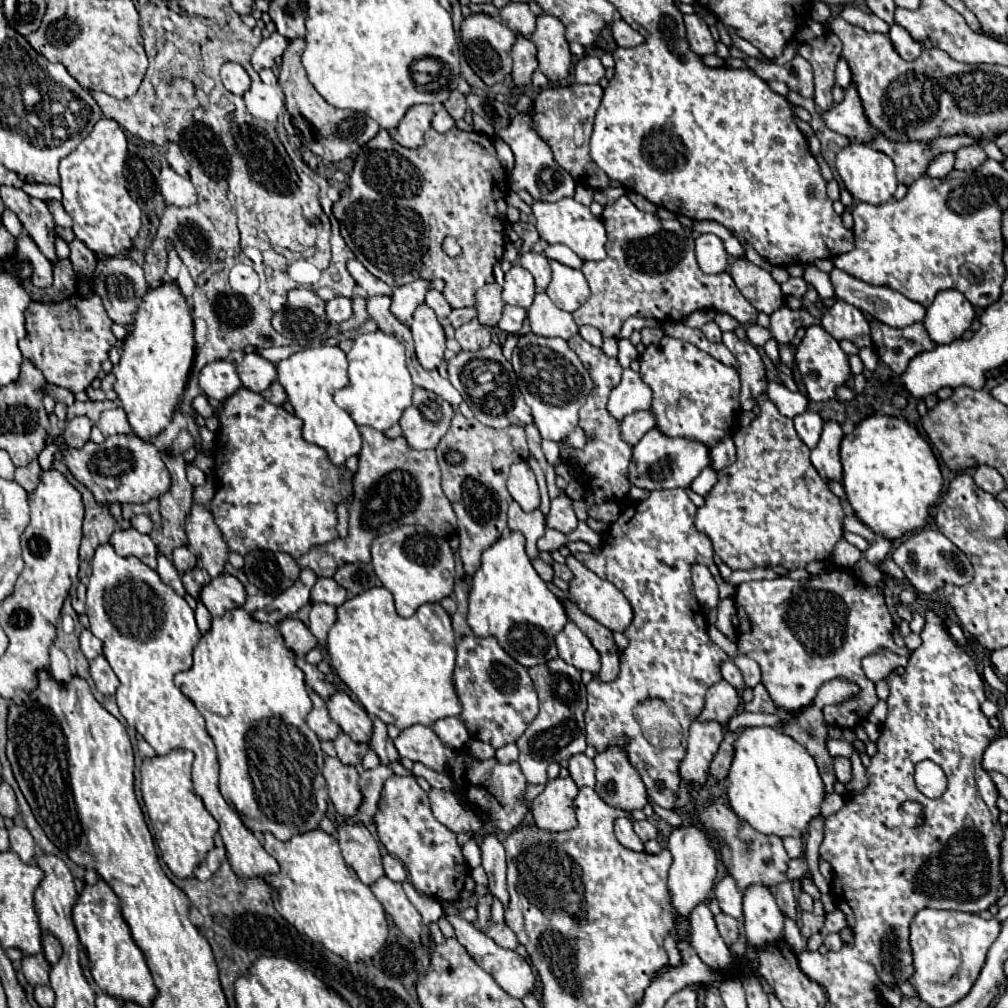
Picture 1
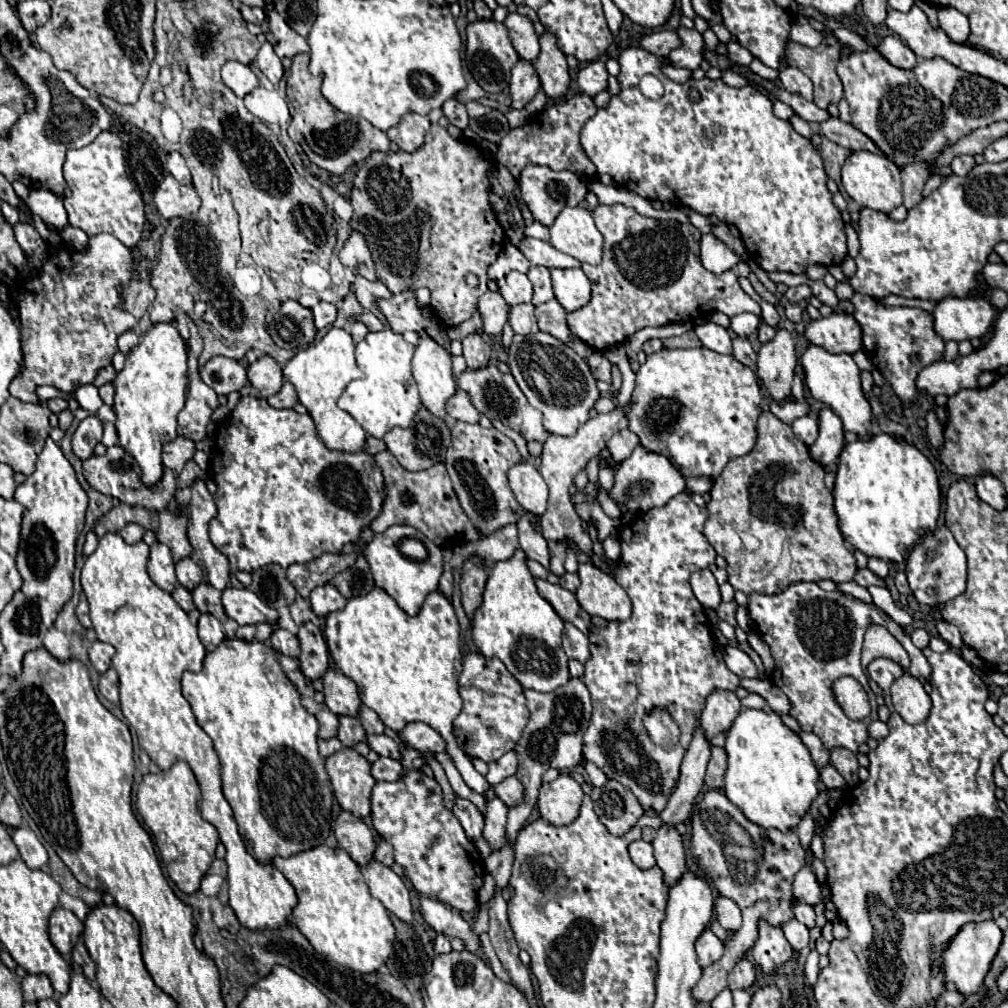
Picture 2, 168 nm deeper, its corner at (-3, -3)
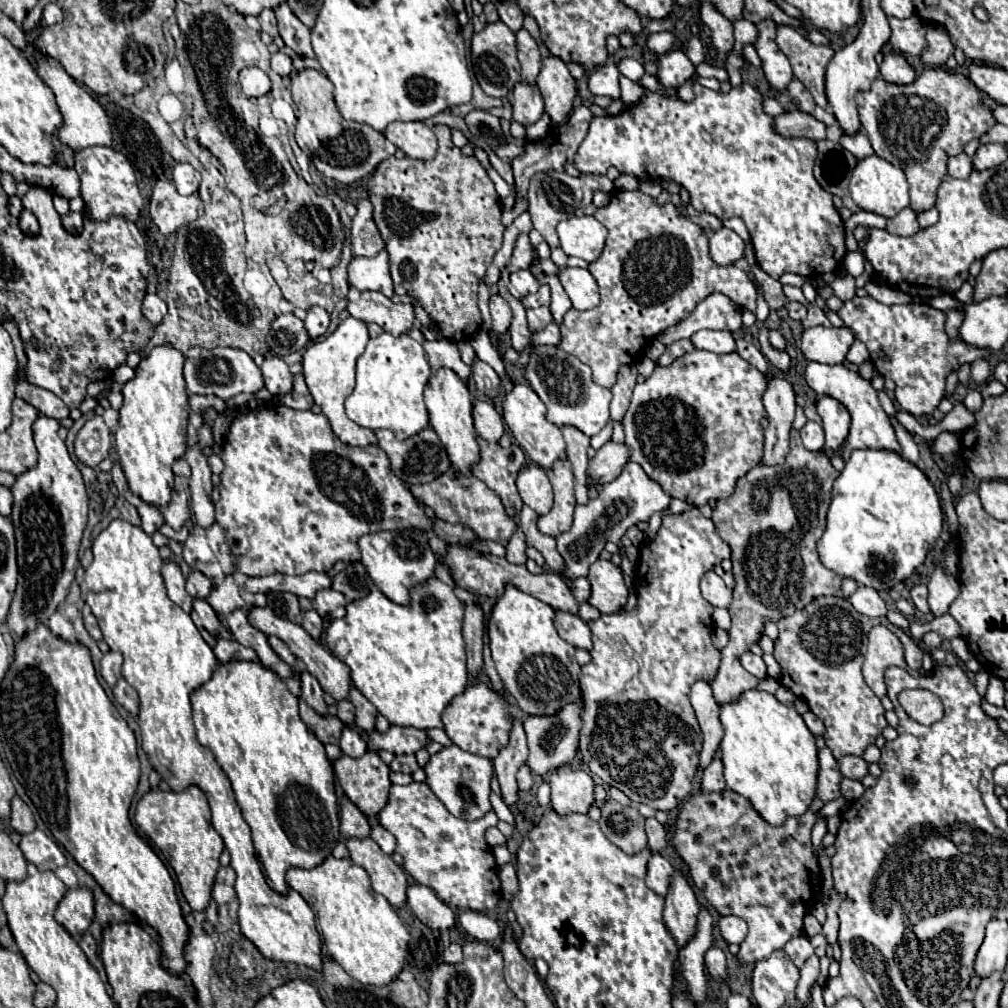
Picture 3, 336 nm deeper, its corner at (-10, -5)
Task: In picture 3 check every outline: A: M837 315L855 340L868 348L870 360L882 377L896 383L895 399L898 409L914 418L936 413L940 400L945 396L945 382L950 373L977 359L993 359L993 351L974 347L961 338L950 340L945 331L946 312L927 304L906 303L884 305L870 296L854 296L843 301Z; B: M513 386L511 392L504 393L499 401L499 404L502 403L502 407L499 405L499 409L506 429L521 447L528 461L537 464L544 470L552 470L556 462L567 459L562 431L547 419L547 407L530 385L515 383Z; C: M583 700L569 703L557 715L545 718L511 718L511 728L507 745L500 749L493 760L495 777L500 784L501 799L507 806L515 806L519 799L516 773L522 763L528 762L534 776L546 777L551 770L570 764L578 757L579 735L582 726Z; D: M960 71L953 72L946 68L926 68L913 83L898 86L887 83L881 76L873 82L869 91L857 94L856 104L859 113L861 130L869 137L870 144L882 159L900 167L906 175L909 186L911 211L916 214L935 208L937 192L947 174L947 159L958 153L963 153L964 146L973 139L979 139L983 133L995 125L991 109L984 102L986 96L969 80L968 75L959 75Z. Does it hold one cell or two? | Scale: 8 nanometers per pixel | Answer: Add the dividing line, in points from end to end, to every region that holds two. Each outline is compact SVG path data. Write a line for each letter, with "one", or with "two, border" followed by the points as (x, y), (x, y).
A: one
B: one
C: two, border (523, 718), (522, 727), (526, 735), (528, 749), (527, 761)
D: one

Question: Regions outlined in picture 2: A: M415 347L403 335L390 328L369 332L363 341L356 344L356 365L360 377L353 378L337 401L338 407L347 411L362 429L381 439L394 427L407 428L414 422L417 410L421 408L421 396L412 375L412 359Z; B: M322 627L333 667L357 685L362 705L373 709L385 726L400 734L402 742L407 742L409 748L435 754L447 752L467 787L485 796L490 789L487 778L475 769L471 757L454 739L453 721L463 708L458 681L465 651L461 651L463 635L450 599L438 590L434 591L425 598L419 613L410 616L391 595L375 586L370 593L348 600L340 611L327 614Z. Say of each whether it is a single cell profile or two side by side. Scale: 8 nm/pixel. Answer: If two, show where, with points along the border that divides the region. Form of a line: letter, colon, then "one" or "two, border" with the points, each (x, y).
A: one
B: two, border (399, 733), (410, 723), (415, 721), (425, 722), (445, 741), (447, 751)

